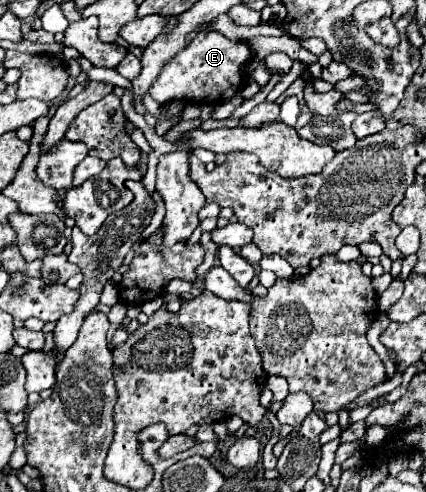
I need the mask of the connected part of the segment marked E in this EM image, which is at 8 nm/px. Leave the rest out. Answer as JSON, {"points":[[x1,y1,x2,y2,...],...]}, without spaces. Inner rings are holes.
{"points":[[199,32,187,48,175,54,169,64,161,70,157,82,151,86,149,94,159,104,169,100,191,100,191,102,207,102,221,104,221,100,233,98,241,84,245,82,245,64,251,60,251,48,247,42,233,42,219,32]]}

